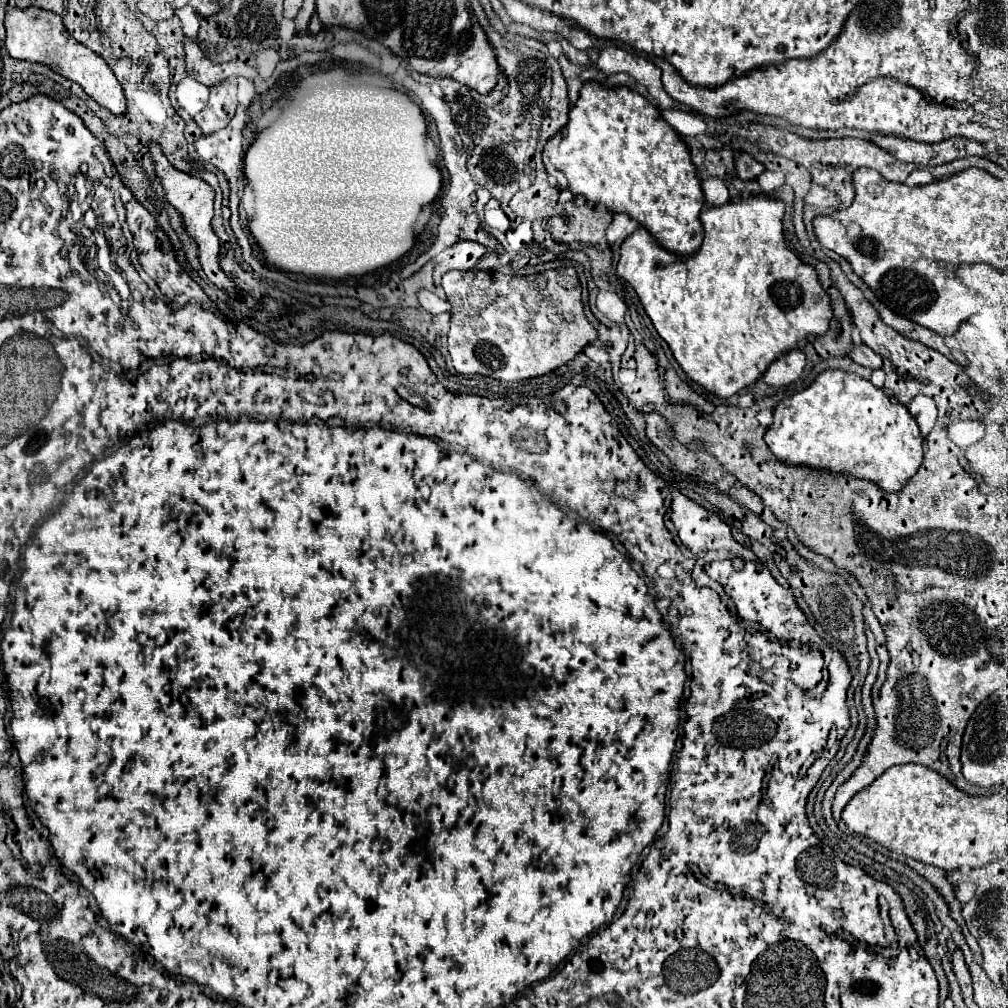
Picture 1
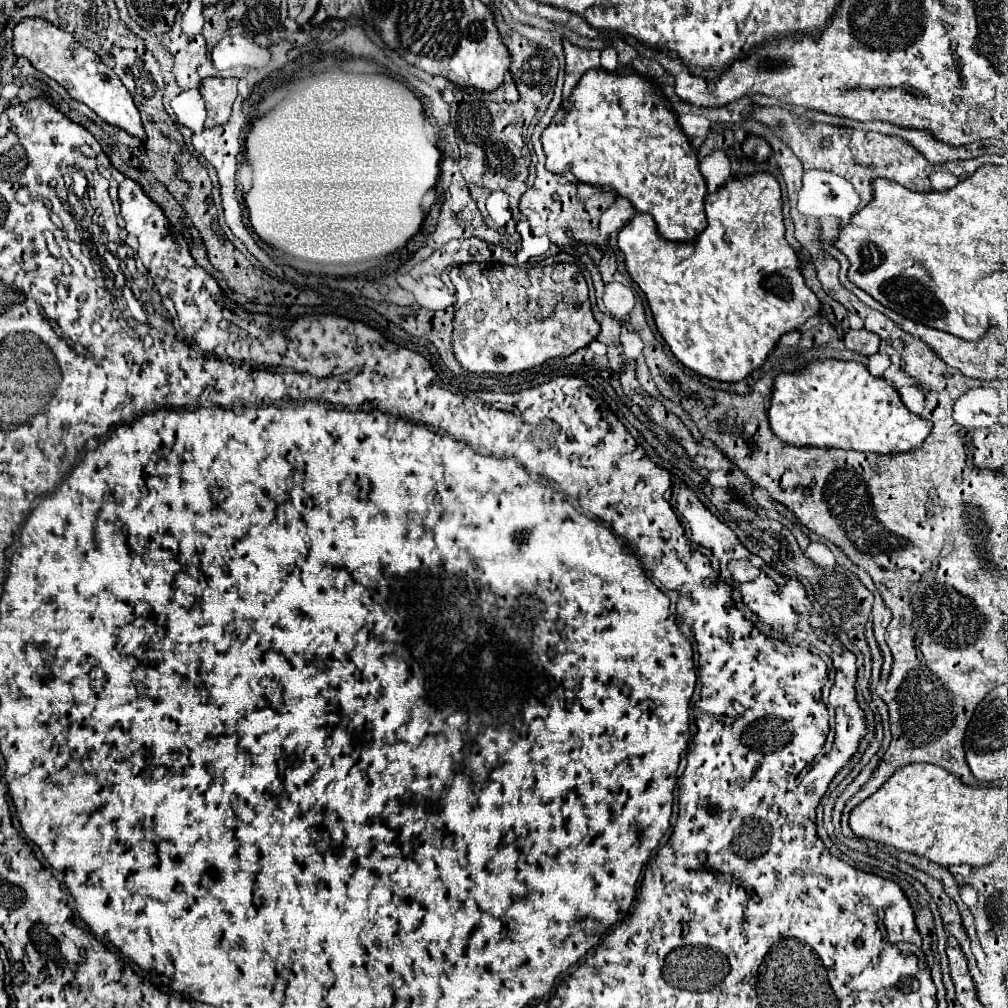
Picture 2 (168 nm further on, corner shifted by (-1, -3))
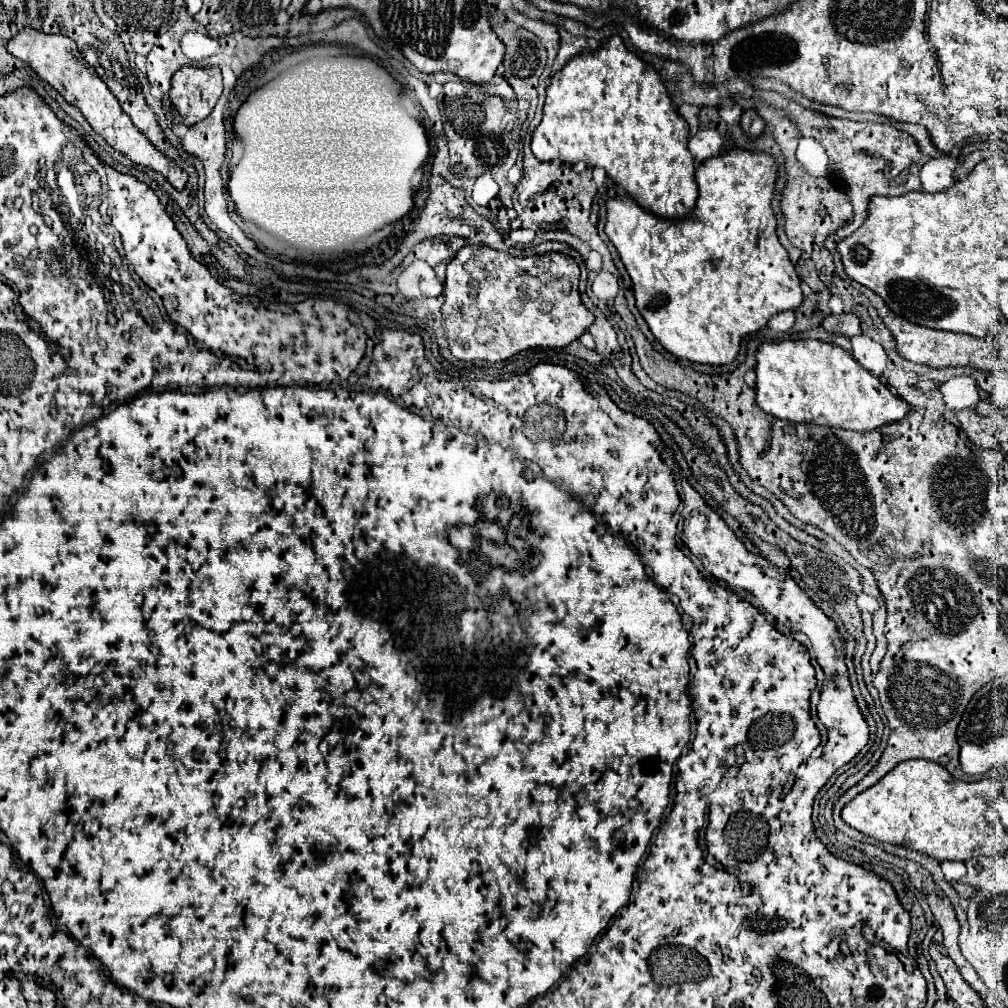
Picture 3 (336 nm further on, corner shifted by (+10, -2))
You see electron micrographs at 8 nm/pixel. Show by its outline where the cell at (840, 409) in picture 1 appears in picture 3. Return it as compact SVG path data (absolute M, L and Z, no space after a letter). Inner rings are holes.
M786 340L762 344L756 354L756 402L784 422L840 426L852 432L872 432L908 416L908 404L894 396L876 376L864 370L850 352L818 340Z

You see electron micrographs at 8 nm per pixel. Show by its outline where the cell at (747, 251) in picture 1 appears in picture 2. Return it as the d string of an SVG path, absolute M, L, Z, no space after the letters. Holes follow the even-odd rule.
M753 173L747 175L743 179L739 177L731 177L725 185L721 185L715 193L709 193L705 197L705 213L707 213L707 229L703 233L699 233L695 239L691 241L683 241L683 243L675 243L669 239L663 239L657 233L657 225L653 221L653 217L649 213L637 213L629 225L625 225L619 231L619 249L625 253L625 265L627 271L631 273L633 281L645 291L655 325L661 333L661 337L665 339L665 343L669 345L671 353L691 371L717 379L717 381L743 381L751 371L755 371L757 367L761 367L761 363L765 361L767 353L775 347L775 343L779 341L779 337L791 329L799 329L809 317L813 317L819 311L819 299L817 295L805 285L805 279L801 275L799 269L799 259L795 255L795 251L789 247L789 243L785 241L785 225L783 225L783 213L781 213L781 189L779 189L779 181L769 175L769 173Z

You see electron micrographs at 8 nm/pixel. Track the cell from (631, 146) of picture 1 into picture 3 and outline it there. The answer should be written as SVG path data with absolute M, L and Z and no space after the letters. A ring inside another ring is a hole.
M612 36L598 52L574 56L560 72L554 74L546 90L544 118L532 134L532 152L540 162L586 160L588 166L604 168L630 198L646 212L666 220L686 220L694 214L698 186L694 182L694 160L688 152L688 126L674 110L672 100L658 72L642 58L626 50L620 36Z

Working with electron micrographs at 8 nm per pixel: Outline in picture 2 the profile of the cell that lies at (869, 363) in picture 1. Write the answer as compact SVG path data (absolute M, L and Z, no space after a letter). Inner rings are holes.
M849 329L845 333L845 337L843 337L843 343L851 351L871 355L871 353L875 353L879 349L879 335L867 331L867 329L859 329L859 331Z

